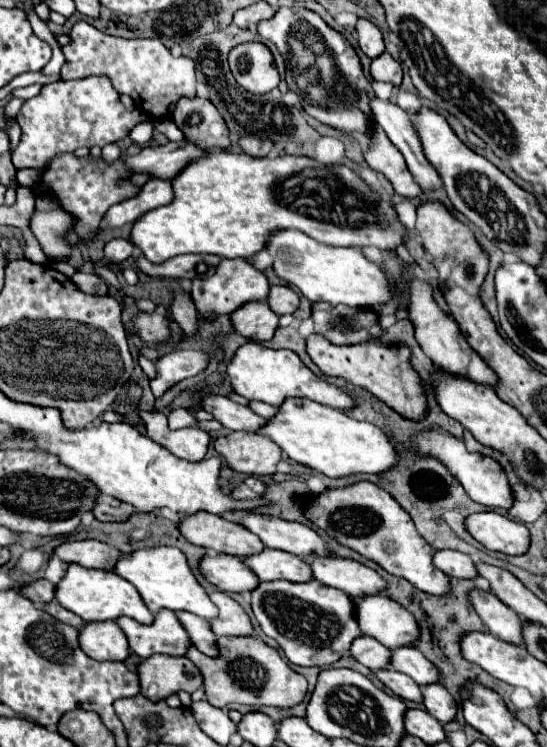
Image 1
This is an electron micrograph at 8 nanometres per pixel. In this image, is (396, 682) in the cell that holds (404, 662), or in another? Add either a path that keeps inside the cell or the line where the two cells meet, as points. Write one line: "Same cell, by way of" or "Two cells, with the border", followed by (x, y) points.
Two cells, with the border (389, 668), (395, 669), (400, 673), (405, 673), (406, 675), (409, 675), (414, 681), (416, 681), (418, 685), (421, 686)

